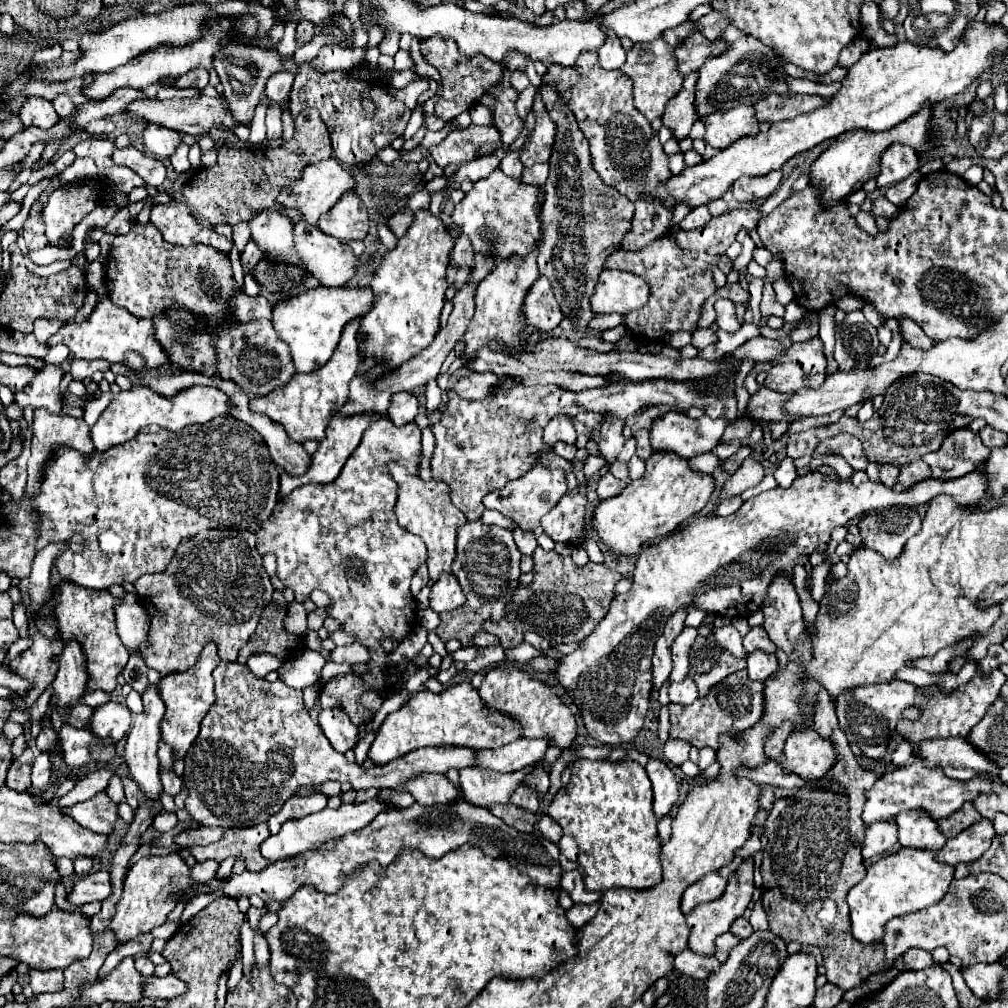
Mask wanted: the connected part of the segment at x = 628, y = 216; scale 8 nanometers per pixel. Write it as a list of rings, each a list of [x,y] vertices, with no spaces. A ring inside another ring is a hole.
[[[539,91],[549,117],[557,125],[557,137],[551,153],[549,177],[543,187],[545,201],[541,209],[541,245],[537,267],[541,277],[547,277],[553,295],[567,319],[581,331],[597,317],[591,309],[591,295],[595,293],[597,277],[603,271],[605,259],[619,249],[625,233],[631,229],[635,213],[633,203],[617,193],[613,187],[601,183],[591,167],[589,147],[585,135],[573,121],[573,113],[559,103],[557,91]]]

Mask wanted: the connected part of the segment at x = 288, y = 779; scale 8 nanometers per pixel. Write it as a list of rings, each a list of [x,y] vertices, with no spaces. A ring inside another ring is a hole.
[[[221,663],[215,671],[215,693],[217,701],[205,715],[201,723],[201,733],[193,741],[193,747],[185,755],[185,783],[189,789],[189,797],[185,799],[185,809],[189,815],[201,823],[203,827],[253,827],[257,823],[267,823],[271,815],[275,815],[287,799],[295,797],[301,787],[323,785],[325,781],[341,781],[351,783],[353,789],[395,789],[423,771],[429,773],[447,773],[449,769],[463,769],[475,763],[477,751],[469,747],[423,747],[417,751],[409,751],[401,759],[395,759],[387,765],[377,765],[371,769],[359,767],[357,763],[349,763],[343,753],[337,753],[329,747],[321,727],[305,713],[303,709],[303,691],[295,691],[287,687],[283,681],[269,683],[265,679],[257,679],[251,675],[247,665],[241,663]]]

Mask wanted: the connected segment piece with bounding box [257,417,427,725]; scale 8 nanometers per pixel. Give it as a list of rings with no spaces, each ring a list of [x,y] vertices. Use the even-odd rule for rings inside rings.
[[[387,417],[377,419],[377,423],[371,423],[353,455],[347,459],[345,467],[341,469],[341,475],[327,485],[305,485],[293,489],[287,497],[283,497],[273,515],[267,519],[267,523],[261,525],[257,531],[257,551],[261,555],[275,553],[277,557],[277,577],[283,581],[283,585],[291,587],[295,591],[295,601],[303,603],[309,599],[311,591],[321,589],[331,597],[331,617],[337,619],[343,625],[343,631],[349,631],[357,637],[359,643],[365,643],[369,651],[373,651],[371,659],[371,671],[357,675],[357,673],[347,673],[333,677],[329,683],[319,693],[319,703],[323,709],[333,709],[339,707],[343,709],[353,723],[361,725],[365,719],[373,717],[373,713],[365,711],[359,705],[359,697],[363,691],[385,691],[385,679],[383,679],[383,663],[387,659],[387,653],[379,645],[381,637],[395,637],[403,639],[409,635],[409,631],[415,627],[415,611],[417,603],[409,591],[409,583],[413,573],[417,571],[419,565],[427,561],[427,551],[425,543],[417,539],[413,533],[405,531],[397,519],[395,519],[395,501],[397,501],[397,483],[389,479],[387,465],[391,461],[401,461],[407,459],[407,471],[417,473],[417,457],[421,451],[421,429],[415,423],[407,425],[393,425],[389,423]]]

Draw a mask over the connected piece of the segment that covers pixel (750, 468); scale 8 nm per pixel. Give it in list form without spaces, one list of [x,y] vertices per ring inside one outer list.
[[[753,453],[751,457],[747,457],[743,461],[743,465],[725,483],[725,487],[721,491],[721,499],[733,497],[733,495],[741,495],[745,489],[755,487],[763,479],[763,475],[765,475],[765,467],[763,467],[761,459],[763,459],[761,453]]]

